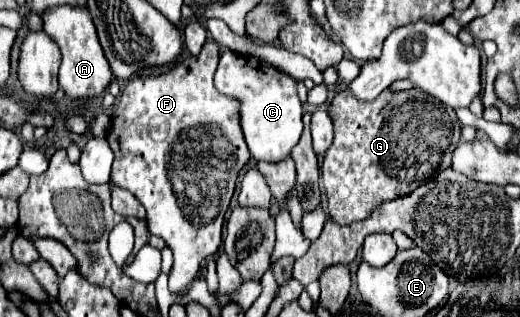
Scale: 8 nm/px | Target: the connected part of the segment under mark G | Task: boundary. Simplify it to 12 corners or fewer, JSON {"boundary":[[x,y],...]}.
{"boundary":[[419,89],[329,103],[329,215],[367,219],[451,165],[455,109]]}

